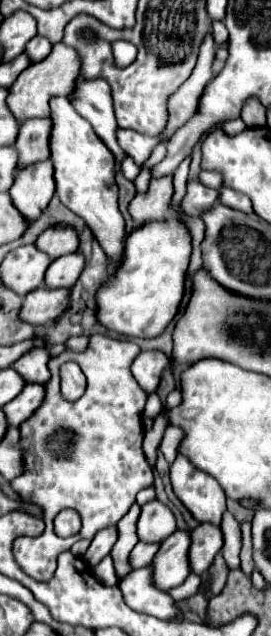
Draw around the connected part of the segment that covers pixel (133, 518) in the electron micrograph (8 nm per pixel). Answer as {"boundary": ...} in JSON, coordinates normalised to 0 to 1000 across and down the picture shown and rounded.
{"boundary":[[[494,791],[480,797],[480,803],[465,807],[465,813],[450,813],[443,822],[435,822],[435,851],[428,851],[428,860],[406,869],[413,879],[421,879],[435,910],[458,910],[487,898],[472,873],[494,863],[494,857],[509,854],[509,841],[502,841],[509,803],[517,803],[517,797],[509,797],[509,791]]]}

